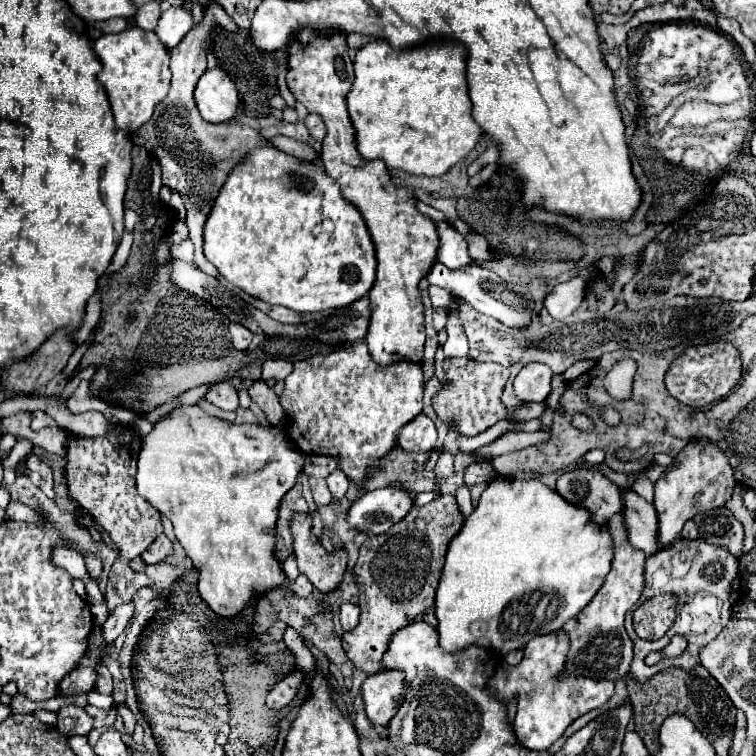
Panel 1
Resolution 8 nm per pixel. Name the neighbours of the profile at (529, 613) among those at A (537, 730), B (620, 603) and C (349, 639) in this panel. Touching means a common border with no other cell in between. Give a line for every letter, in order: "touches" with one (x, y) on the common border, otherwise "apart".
A: touches (540, 634)
B: touches (603, 580)
C: touches (444, 562)

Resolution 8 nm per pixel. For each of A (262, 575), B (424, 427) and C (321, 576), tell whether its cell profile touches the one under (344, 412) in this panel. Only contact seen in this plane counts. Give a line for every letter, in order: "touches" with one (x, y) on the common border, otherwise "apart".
A: touches (293, 441)
B: touches (403, 426)
C: apart

